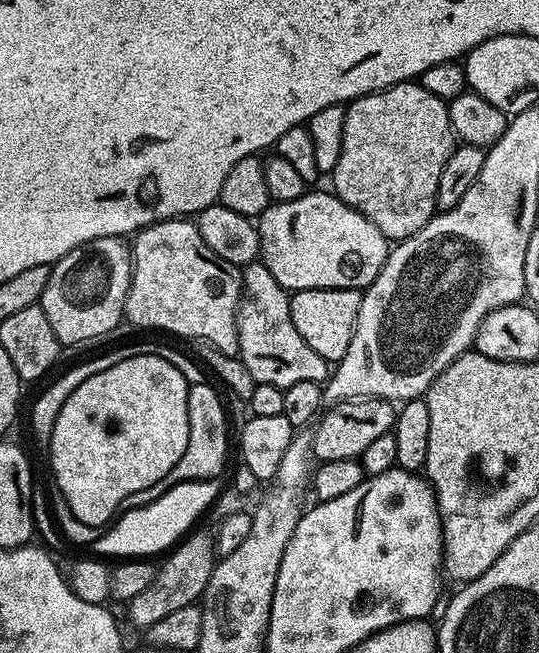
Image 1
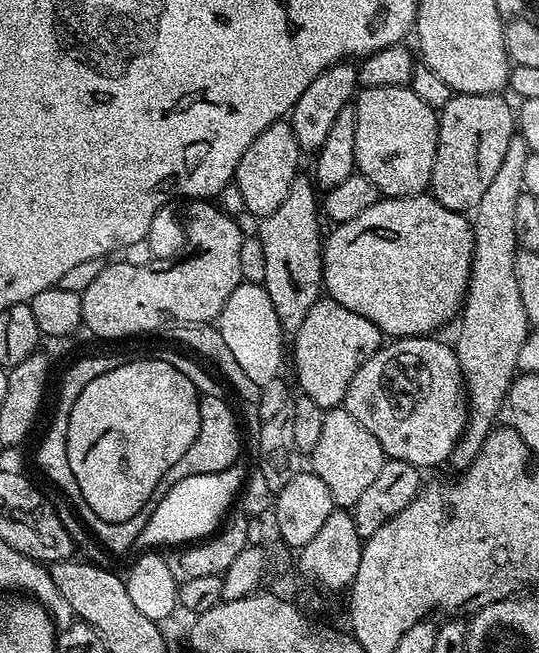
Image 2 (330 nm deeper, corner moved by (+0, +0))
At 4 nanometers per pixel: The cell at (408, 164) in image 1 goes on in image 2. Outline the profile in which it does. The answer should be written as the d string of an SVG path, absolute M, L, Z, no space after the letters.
M408 86L360 88L354 103L358 114L358 130L354 130L356 172L370 178L384 198L427 193L438 142L437 109L426 106Z

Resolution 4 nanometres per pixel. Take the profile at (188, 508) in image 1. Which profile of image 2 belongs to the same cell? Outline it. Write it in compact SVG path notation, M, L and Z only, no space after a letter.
M241 439L236 444L236 456L232 456L224 468L212 472L188 472L188 478L182 478L182 482L172 487L162 502L154 506L154 514L150 514L146 526L140 531L139 547L160 550L163 544L187 546L211 536L229 515L249 471L250 460L249 457L247 460L245 441Z

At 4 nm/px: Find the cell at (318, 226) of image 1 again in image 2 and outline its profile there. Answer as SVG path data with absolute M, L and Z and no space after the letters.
M421 194L419 196L393 196L391 198L382 198L370 210L362 210L358 218L350 218L350 222L342 222L331 229L333 232L327 233L324 245L324 286L323 291L334 301L346 310L354 310L354 314L362 314L378 330L388 338L403 338L405 336L427 336L435 333L435 328L440 328L443 324L448 324L457 319L465 300L465 292L468 289L468 279L472 268L472 225L469 217L463 212L455 212L442 202L438 202L435 196L431 194Z

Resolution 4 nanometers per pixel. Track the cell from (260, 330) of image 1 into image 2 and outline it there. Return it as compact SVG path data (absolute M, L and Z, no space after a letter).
M431 335L427 336L405 336L403 338L393 339L391 342L385 343L380 349L373 354L370 359L364 361L360 365L360 369L354 374L354 378L350 382L350 386L344 395L344 403L342 407L352 415L355 420L362 422L362 426L366 426L366 430L370 430L370 434L374 434L374 438L378 438L378 446L382 446L385 457L401 460L402 462L410 462L414 467L427 470L435 464L440 464L451 457L454 446L460 441L460 436L464 433L464 424L468 421L468 397L465 393L464 380L462 370L459 368L458 358L456 357L456 349L451 343L443 344L440 340L432 340Z

